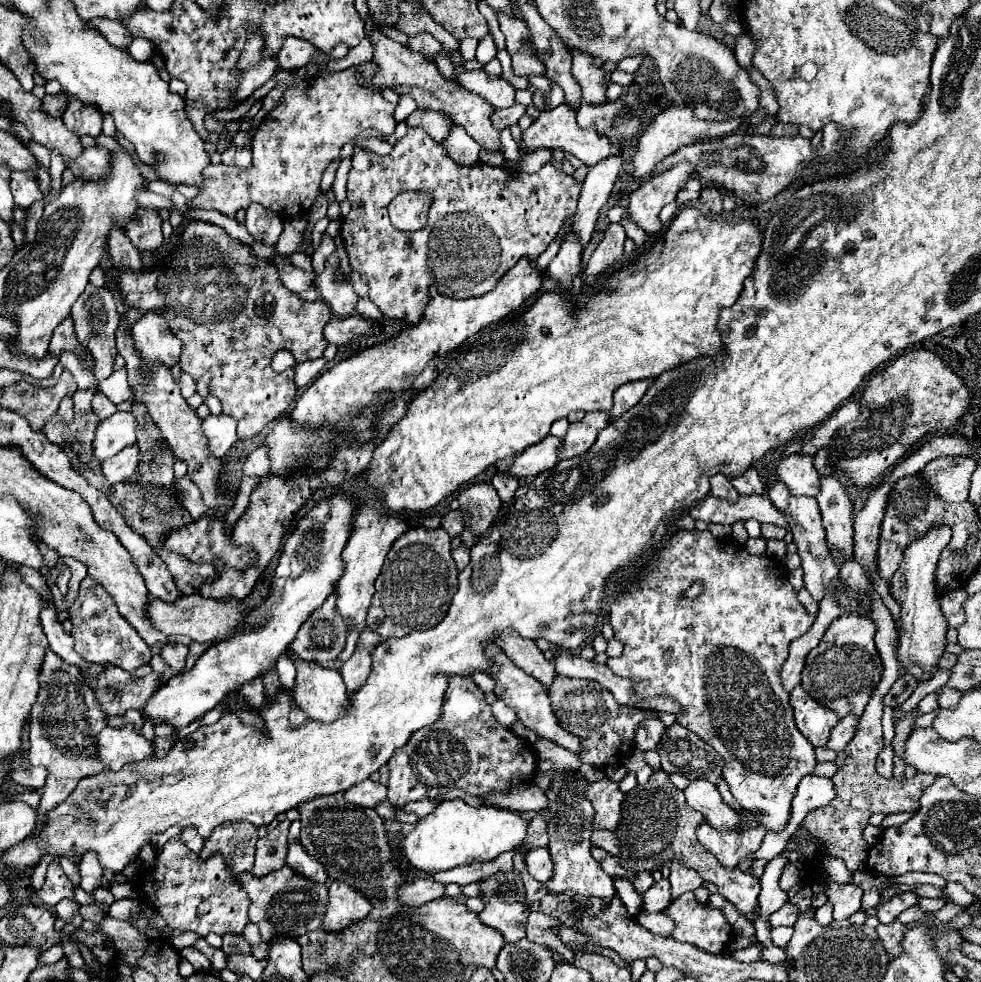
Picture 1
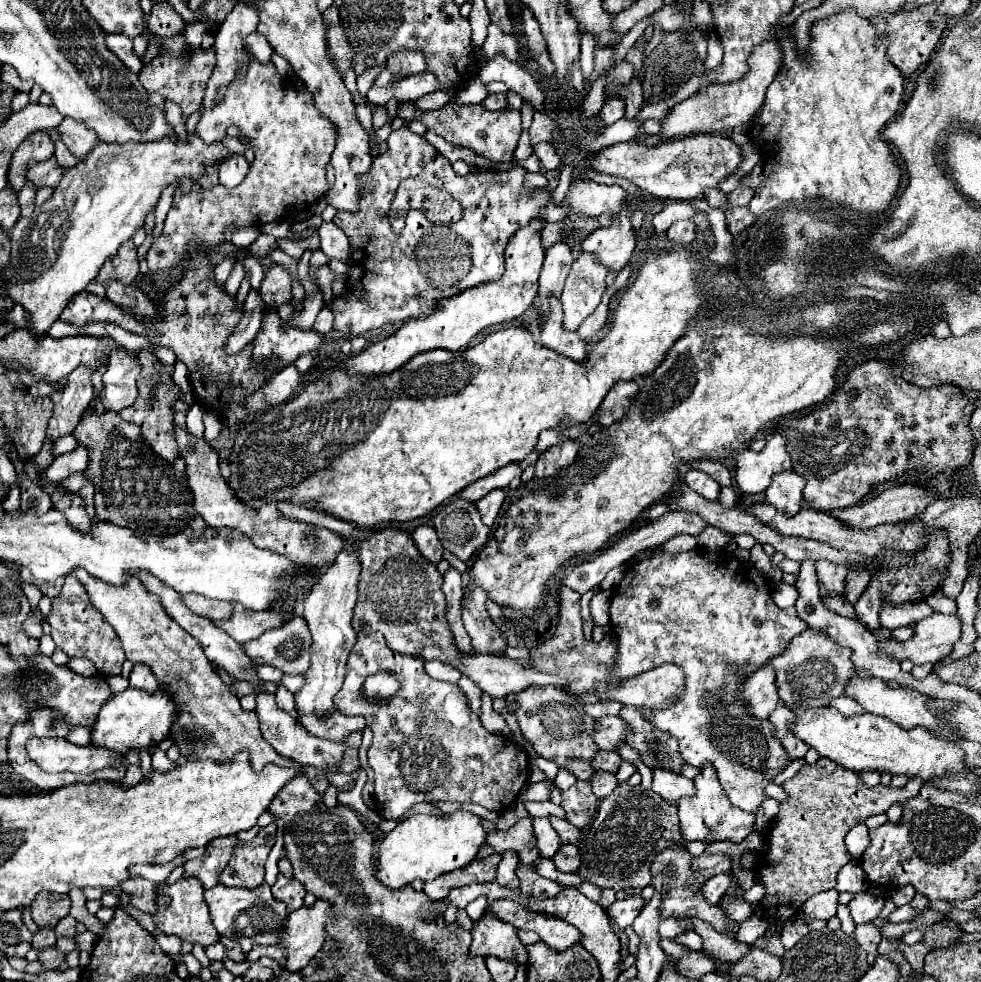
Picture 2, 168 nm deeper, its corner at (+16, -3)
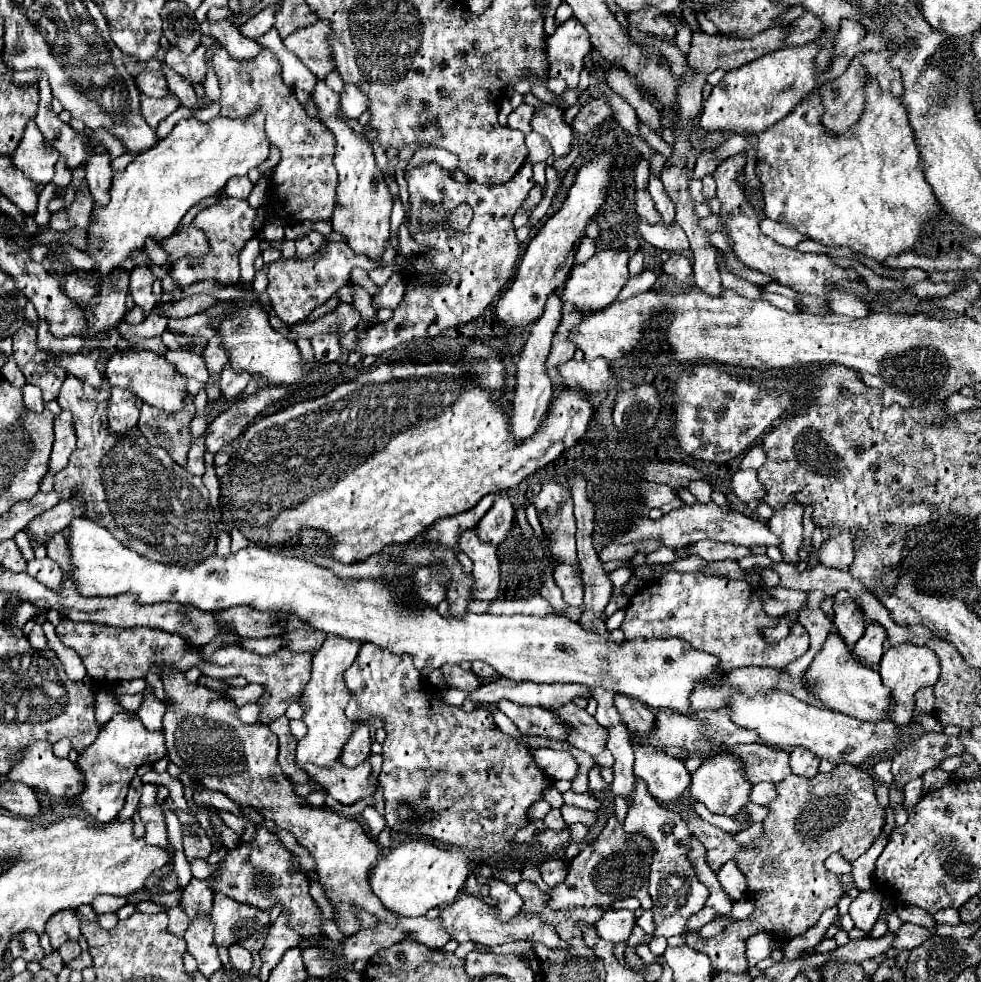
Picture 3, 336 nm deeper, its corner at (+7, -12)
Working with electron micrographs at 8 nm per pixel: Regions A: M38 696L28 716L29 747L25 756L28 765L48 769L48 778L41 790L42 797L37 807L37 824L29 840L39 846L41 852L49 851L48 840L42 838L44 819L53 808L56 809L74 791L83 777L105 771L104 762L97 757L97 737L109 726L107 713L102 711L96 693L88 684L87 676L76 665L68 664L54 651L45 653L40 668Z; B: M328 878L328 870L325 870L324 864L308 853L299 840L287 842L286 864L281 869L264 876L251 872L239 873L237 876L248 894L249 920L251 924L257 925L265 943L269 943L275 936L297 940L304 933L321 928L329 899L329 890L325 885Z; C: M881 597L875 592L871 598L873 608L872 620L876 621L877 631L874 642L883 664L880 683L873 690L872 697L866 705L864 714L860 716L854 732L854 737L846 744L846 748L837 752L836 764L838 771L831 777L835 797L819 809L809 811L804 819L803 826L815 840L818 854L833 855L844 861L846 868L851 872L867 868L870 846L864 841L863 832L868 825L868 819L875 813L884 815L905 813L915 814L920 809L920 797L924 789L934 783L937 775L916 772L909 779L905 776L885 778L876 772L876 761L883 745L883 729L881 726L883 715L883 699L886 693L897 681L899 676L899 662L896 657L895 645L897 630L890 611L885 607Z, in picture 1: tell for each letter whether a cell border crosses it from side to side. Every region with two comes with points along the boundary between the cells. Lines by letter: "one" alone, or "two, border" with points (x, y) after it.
A: one
B: two, border (284, 864), (310, 879), (324, 883)
C: one

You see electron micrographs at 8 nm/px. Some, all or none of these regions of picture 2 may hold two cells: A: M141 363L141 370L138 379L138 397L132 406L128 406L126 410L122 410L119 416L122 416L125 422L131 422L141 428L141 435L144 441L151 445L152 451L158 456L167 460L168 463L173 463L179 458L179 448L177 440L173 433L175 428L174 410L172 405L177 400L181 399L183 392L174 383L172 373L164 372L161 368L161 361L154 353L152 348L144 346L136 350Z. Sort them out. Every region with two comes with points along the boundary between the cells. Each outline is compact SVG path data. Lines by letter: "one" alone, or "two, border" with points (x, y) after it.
A: one

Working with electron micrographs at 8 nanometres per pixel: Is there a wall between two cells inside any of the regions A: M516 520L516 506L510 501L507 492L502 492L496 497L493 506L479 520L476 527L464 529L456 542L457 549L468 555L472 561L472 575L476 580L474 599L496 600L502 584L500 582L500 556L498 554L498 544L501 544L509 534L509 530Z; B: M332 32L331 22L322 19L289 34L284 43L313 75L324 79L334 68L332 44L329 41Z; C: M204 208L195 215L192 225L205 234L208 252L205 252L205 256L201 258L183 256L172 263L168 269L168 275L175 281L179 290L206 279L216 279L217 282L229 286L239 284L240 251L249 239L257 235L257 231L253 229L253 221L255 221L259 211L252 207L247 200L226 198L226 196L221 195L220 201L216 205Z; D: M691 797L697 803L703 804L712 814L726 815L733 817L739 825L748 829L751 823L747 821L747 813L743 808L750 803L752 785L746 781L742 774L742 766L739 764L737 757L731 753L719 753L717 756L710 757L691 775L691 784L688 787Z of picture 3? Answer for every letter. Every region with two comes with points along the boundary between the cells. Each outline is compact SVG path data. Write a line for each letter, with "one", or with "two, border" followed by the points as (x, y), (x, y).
A: two, border (476, 527), (476, 531), (482, 539), (497, 544)
B: one
C: one
D: one

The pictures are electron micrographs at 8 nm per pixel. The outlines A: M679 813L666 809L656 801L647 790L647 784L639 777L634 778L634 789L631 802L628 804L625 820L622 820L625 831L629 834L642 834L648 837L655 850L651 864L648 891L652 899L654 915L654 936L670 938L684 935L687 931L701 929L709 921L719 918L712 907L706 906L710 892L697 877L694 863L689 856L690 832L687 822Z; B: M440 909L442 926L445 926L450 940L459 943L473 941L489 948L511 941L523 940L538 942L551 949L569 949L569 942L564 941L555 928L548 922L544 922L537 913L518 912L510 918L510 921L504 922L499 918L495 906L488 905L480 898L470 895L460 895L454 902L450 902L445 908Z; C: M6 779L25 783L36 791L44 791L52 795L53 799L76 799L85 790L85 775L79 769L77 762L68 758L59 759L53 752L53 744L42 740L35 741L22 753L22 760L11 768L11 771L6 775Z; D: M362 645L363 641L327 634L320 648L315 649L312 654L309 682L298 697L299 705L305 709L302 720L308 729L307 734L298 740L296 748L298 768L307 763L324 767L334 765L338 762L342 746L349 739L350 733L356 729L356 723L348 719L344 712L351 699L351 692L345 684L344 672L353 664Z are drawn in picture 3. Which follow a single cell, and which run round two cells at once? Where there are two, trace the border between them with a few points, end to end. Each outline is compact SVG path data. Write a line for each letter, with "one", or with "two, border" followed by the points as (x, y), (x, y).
A: two, border (705, 906), (697, 910), (688, 919), (686, 923), (688, 930)
B: one
C: one
D: one

